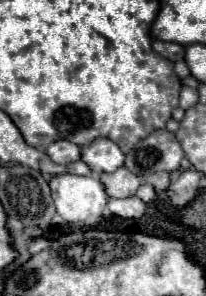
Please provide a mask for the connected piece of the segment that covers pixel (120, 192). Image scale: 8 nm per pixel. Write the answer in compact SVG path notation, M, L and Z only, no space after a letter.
M122 166L112 174L100 174L100 182L104 184L104 190L110 198L128 198L128 196L134 196L138 186L148 182L148 178L130 174L130 170Z

